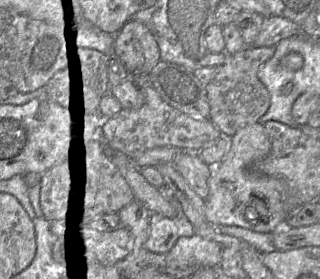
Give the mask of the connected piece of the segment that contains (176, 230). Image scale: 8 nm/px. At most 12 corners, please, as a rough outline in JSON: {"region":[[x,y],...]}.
{"region":[[152,213],[146,248],[171,251],[179,238],[196,234],[184,215]]}

